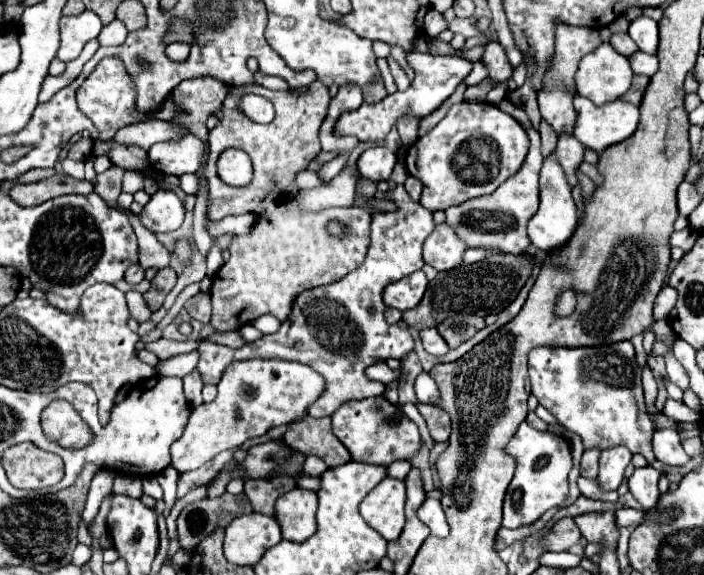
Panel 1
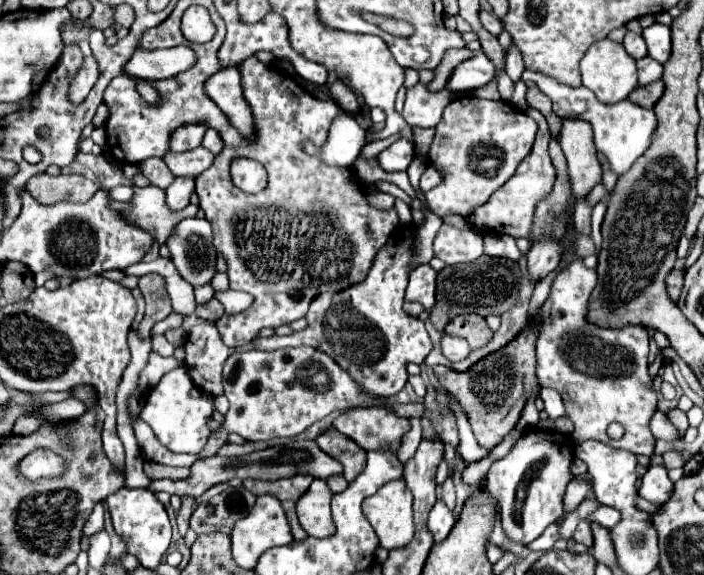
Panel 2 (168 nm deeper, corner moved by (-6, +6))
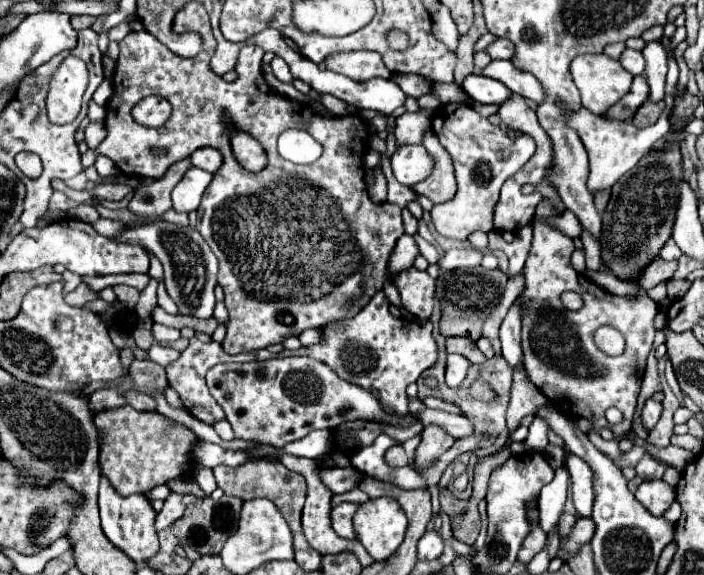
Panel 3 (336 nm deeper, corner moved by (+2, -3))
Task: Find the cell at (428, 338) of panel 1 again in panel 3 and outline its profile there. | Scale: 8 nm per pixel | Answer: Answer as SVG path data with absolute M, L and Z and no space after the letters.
M447 355L447 371L445 371L445 383L449 387L457 387L469 369L469 361L463 355Z

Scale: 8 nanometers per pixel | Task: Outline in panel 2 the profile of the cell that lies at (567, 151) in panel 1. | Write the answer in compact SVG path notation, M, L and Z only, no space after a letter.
M585 198L575 206L573 220L575 220L575 228L581 234L591 234L591 208L587 206L587 200Z

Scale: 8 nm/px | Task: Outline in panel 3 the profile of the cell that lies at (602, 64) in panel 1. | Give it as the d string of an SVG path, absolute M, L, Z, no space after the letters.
M587 53L571 61L571 75L581 93L581 103L595 115L603 115L611 105L615 105L631 87L633 75L623 69L617 59L611 59L605 53Z

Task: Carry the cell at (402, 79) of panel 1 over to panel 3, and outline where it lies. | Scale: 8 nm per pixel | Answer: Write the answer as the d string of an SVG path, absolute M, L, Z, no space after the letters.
M419 109L415 113L405 111L397 117L395 123L395 141L397 145L417 145L423 141L427 129L431 127L431 109Z

